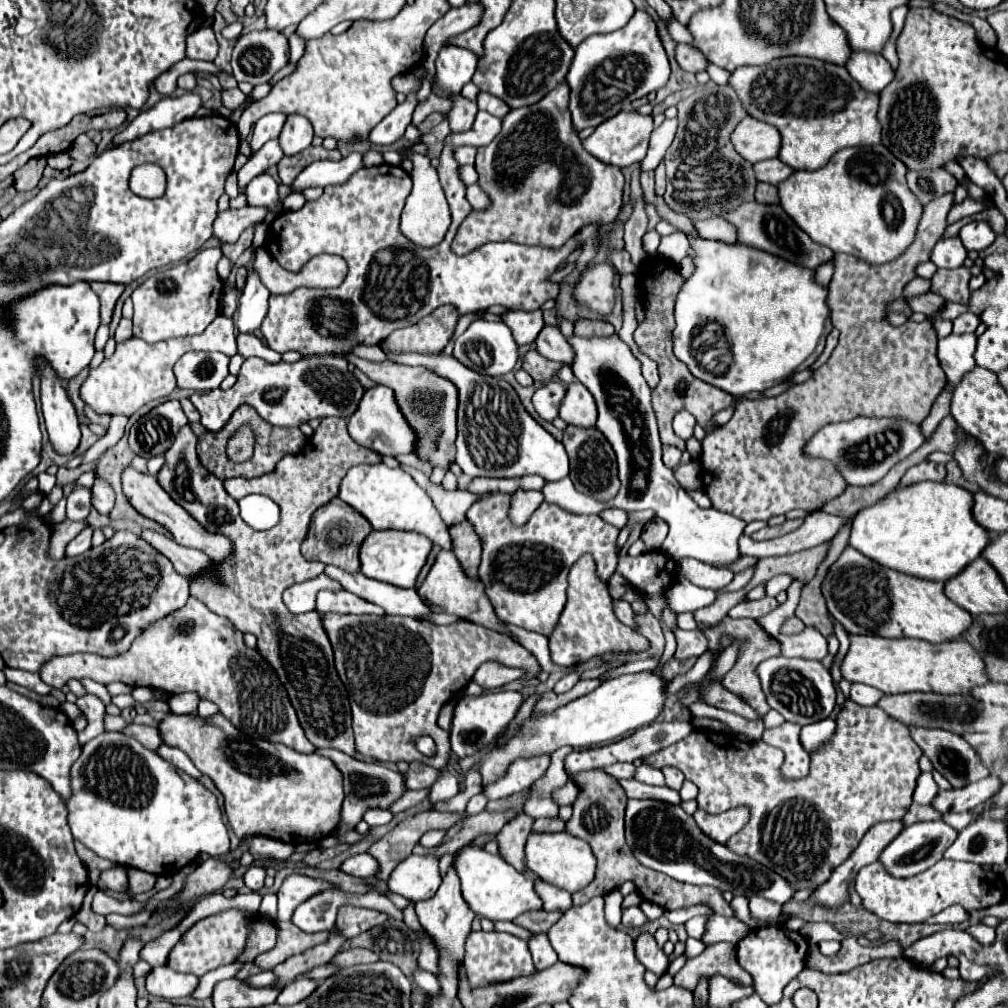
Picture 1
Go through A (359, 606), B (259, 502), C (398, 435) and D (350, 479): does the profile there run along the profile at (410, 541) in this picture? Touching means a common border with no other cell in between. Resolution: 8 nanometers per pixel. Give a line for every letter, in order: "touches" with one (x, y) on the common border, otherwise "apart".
A: apart
B: apart
C: apart
D: touches (406, 531)

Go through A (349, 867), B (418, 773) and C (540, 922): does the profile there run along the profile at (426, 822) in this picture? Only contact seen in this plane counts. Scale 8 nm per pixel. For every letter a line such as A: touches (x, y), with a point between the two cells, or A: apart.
A: touches (377, 861)
B: apart
C: apart

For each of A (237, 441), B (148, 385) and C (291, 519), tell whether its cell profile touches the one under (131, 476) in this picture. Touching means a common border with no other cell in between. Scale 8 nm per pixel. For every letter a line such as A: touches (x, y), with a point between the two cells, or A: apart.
A: apart
B: apart
C: touches (196, 519)

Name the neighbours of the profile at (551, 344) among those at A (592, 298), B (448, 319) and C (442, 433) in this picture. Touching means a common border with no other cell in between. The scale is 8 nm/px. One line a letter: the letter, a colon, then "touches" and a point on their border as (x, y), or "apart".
A: apart
B: apart
C: apart

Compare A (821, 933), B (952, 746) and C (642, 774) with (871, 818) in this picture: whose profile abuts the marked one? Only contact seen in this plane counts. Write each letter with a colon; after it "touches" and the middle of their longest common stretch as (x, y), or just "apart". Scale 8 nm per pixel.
A: apart
B: touches (914, 741)
C: touches (651, 764)

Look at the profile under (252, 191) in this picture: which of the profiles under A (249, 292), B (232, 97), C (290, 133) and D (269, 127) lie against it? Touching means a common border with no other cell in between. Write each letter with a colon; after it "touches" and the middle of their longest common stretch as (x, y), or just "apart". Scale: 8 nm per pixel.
A: apart
B: apart
C: apart
D: apart

